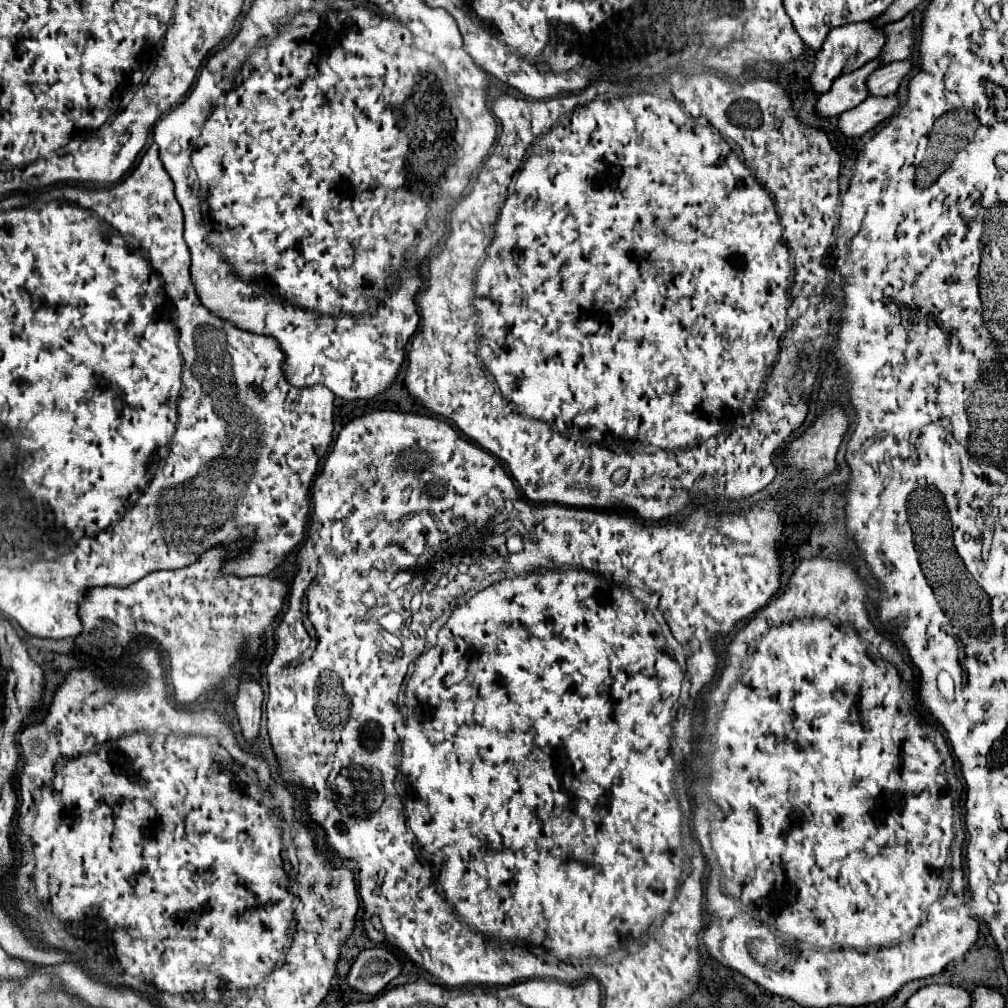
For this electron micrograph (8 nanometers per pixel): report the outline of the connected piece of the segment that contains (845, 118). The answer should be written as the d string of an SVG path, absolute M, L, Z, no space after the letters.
M870 95L858 107L840 115L840 131L848 137L860 137L870 129L878 127L882 121L890 119L898 109L898 95Z

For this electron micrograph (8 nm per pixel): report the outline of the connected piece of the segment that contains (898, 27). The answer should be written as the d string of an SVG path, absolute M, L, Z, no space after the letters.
M908 13L904 19L890 23L886 27L886 33L888 33L888 41L880 55L882 63L886 65L890 61L908 59L912 55L912 47L914 47L914 39L916 39L914 13Z

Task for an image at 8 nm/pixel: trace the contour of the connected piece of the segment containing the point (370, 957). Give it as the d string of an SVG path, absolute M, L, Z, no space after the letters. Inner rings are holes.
M386 947L364 949L354 961L346 977L346 983L362 993L376 995L384 991L384 987L394 977L398 977L400 971L402 971L402 961L394 951Z

